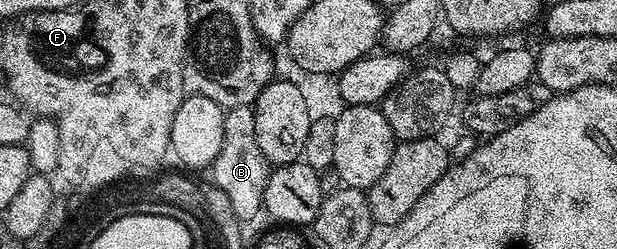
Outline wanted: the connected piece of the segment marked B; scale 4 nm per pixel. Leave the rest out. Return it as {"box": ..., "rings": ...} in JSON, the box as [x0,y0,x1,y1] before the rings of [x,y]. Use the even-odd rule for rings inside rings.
{"box":[210,105,270,221],"rings":[[[243,105],[227,110],[222,123],[222,151],[218,151],[218,159],[214,159],[210,166],[210,181],[226,193],[234,215],[240,221],[250,219],[250,215],[258,215],[258,211],[263,209],[269,172],[270,166],[262,155],[262,147],[258,147],[258,135],[254,135],[253,106]]]}

